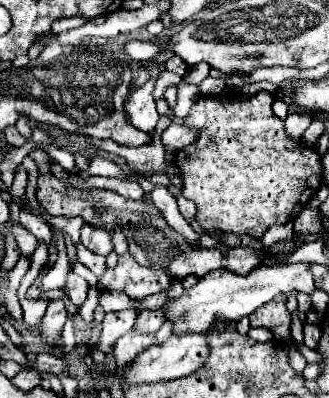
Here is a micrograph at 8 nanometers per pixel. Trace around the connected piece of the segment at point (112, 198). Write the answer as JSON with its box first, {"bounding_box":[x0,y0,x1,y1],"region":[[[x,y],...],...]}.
{"bounding_box":[29,148,175,266],"region":[[[33,148],[29,156],[35,160],[39,168],[39,182],[37,182],[37,200],[47,210],[49,216],[81,216],[87,224],[93,224],[95,228],[115,232],[115,228],[127,230],[125,238],[129,242],[129,254],[143,266],[165,266],[175,256],[175,230],[165,222],[163,214],[157,210],[155,204],[147,204],[145,200],[129,200],[123,198],[117,192],[101,190],[101,188],[75,188],[69,180],[55,178],[49,170],[51,156],[41,150]]]}

